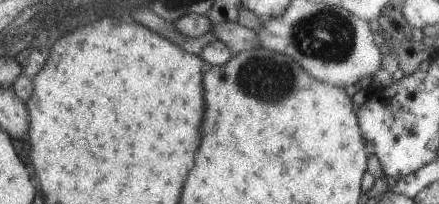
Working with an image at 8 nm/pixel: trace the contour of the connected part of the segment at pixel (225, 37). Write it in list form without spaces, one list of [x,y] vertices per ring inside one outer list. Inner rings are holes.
[[[222,21],[211,24],[210,31],[217,40],[221,40],[232,54],[259,47],[254,30],[247,29],[234,21]]]

